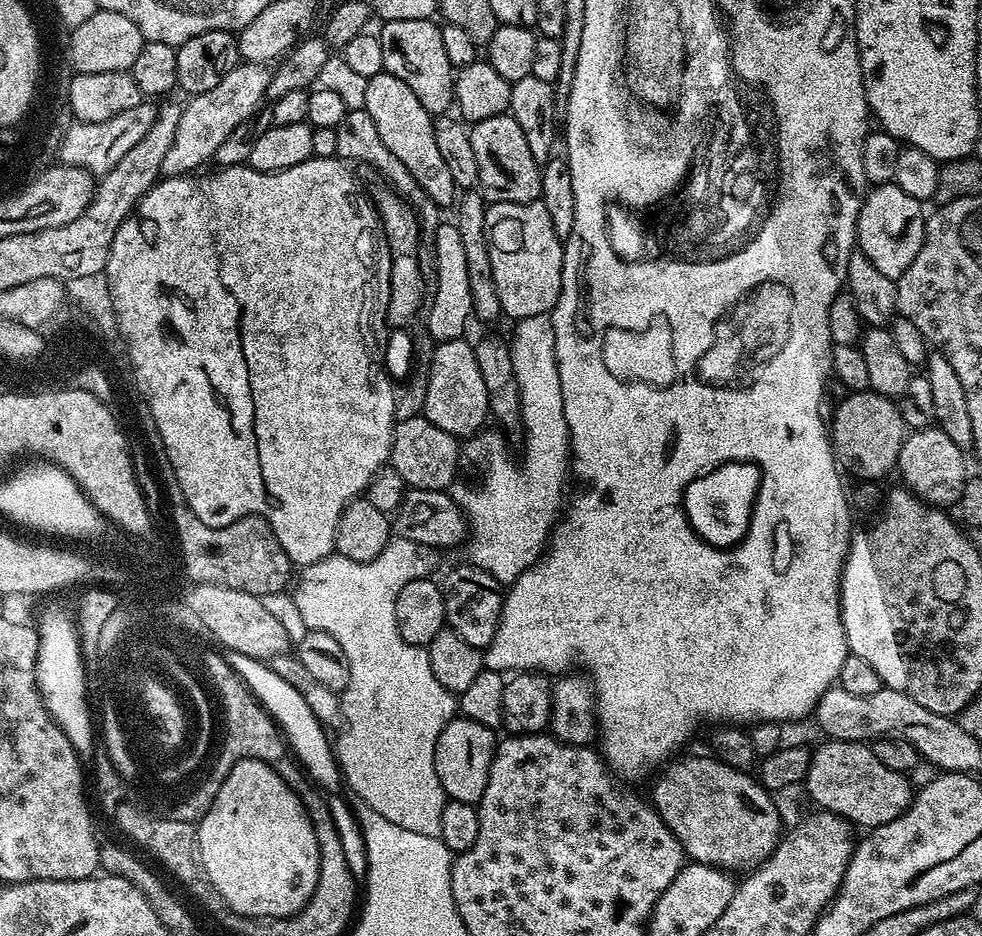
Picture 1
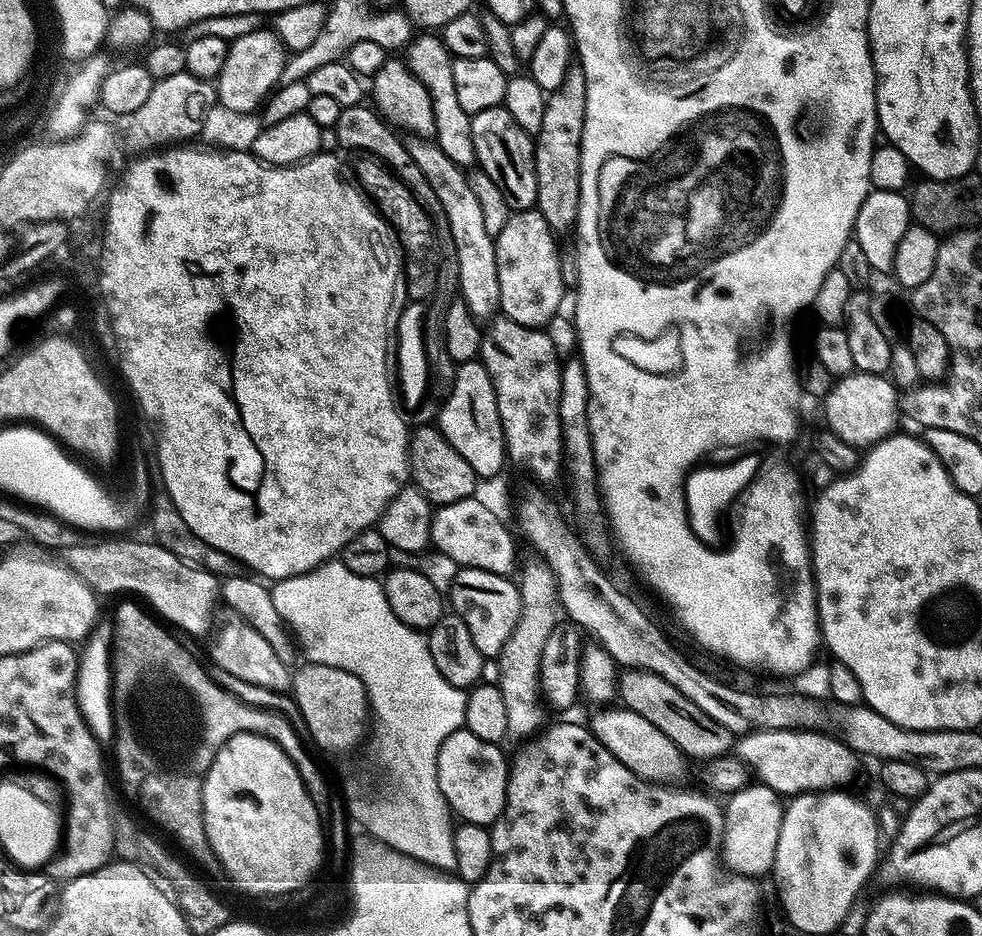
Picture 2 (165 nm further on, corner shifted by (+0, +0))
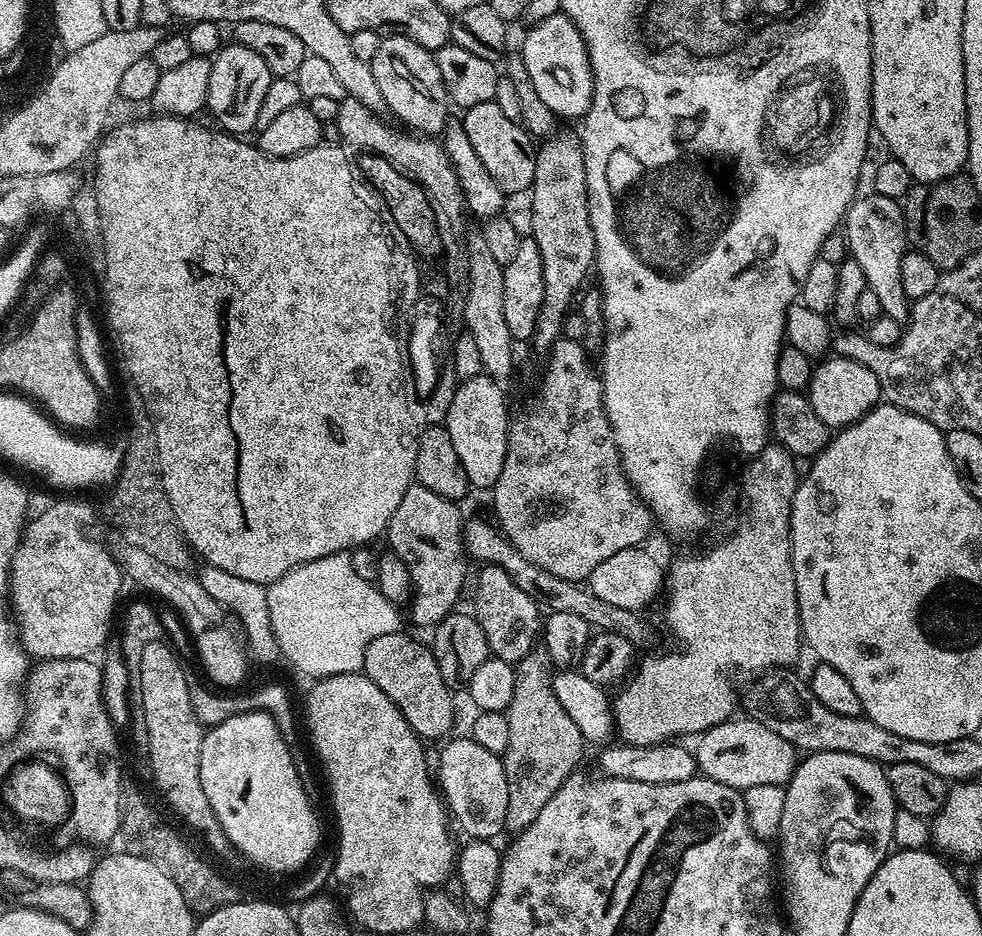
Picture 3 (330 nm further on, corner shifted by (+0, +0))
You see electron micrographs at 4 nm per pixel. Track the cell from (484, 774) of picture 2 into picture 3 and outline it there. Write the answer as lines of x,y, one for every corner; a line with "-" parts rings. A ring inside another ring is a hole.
471,738
450,741
440,752
438,788
451,819
455,823
457,820
469,832
469,837
492,840
505,831
507,780
504,761
490,754
486,746
478,746

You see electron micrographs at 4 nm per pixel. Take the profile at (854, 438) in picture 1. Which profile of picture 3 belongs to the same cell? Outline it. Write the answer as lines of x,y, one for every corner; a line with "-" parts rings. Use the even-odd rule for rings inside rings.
835,354
821,359
812,369
806,397
829,430
839,430
861,420
871,408
881,403
880,383
862,362

